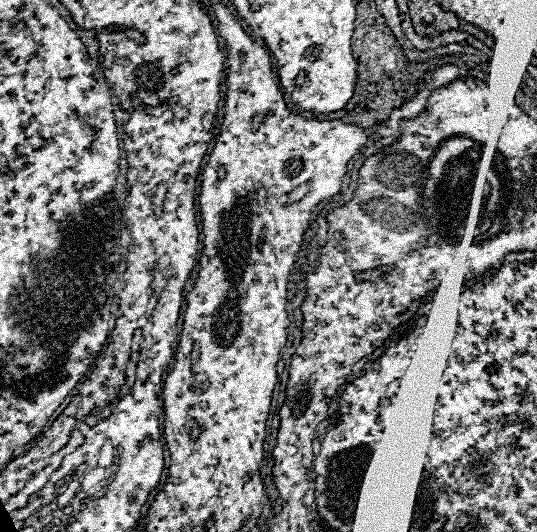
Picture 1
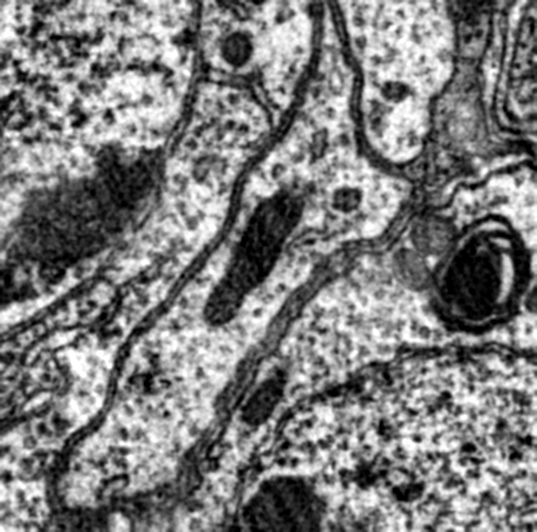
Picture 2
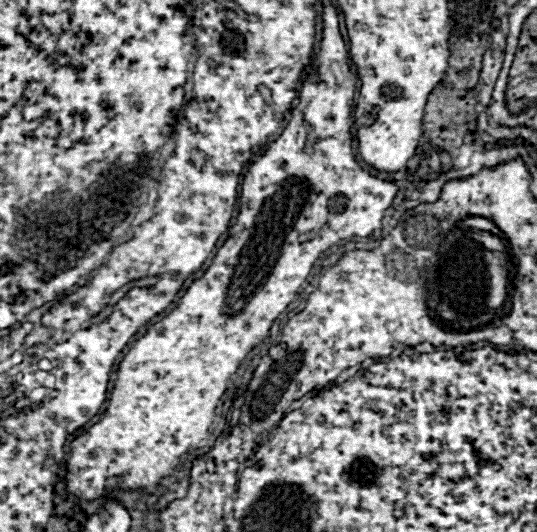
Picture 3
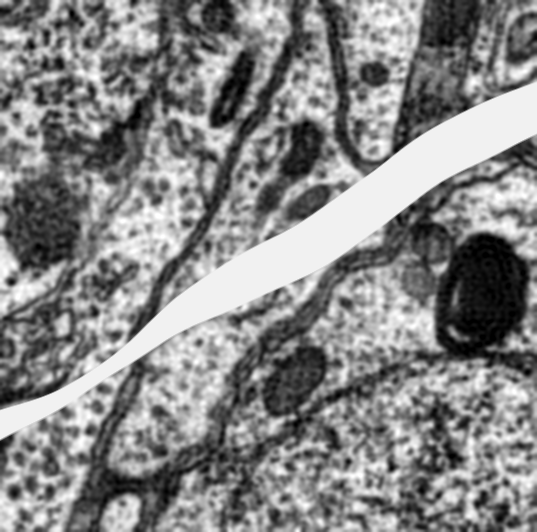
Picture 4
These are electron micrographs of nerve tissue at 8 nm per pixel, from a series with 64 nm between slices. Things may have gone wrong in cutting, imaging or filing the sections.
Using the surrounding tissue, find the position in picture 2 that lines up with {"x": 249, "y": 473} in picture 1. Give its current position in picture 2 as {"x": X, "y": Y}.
{"x": 179, "y": 456}

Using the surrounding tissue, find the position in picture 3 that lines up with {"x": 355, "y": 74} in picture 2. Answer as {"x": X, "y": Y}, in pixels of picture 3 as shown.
{"x": 358, "y": 77}

